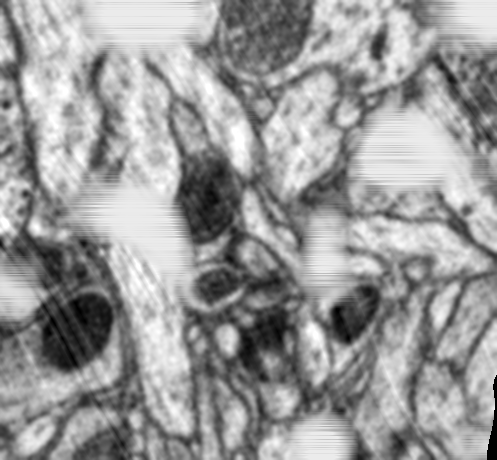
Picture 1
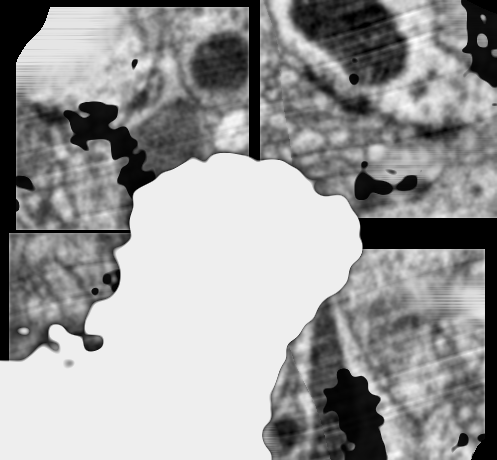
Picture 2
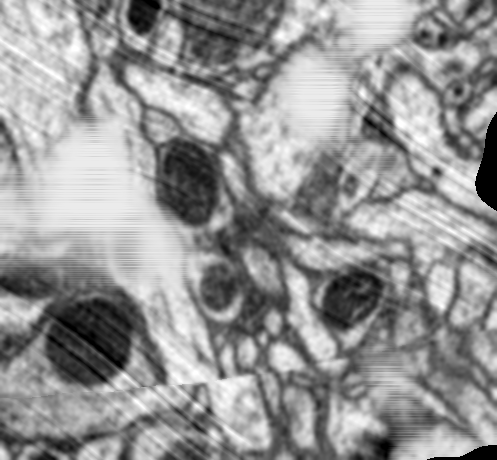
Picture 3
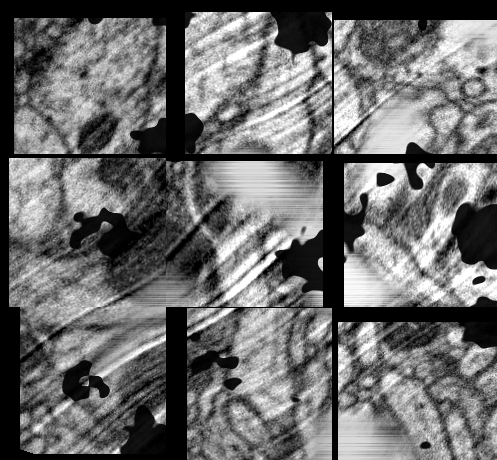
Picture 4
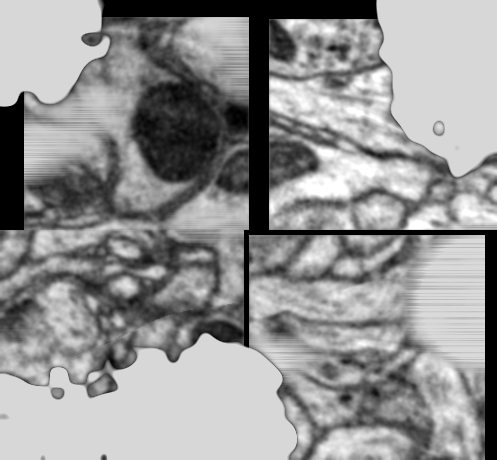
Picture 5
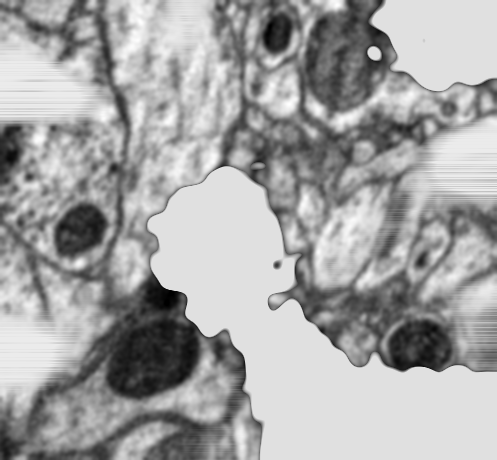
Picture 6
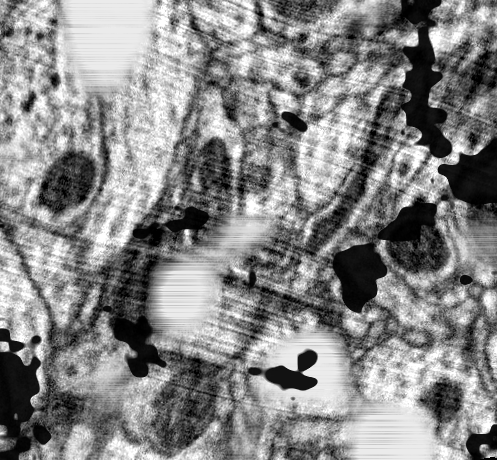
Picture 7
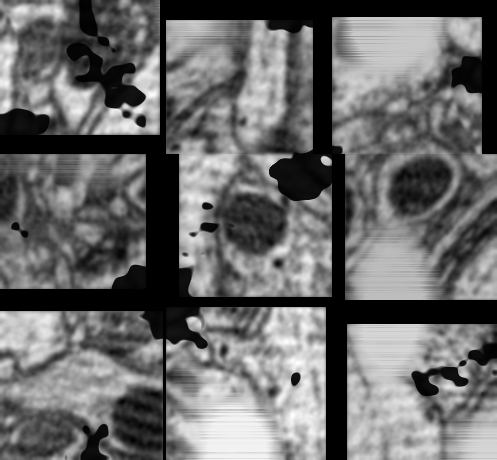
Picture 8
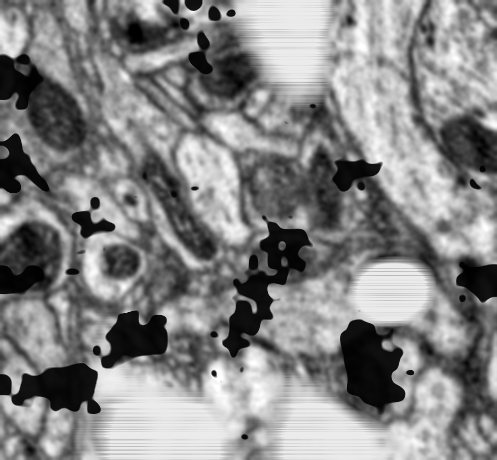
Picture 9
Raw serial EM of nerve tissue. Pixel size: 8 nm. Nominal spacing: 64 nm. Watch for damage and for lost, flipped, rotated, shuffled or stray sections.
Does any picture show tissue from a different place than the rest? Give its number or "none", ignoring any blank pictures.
2

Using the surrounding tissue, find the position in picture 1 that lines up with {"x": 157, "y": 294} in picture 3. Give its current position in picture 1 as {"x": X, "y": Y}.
{"x": 145, "y": 290}

